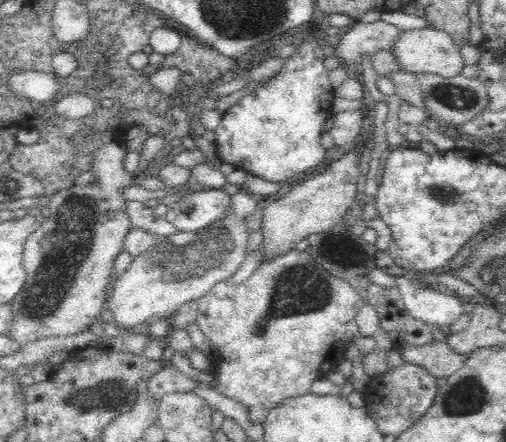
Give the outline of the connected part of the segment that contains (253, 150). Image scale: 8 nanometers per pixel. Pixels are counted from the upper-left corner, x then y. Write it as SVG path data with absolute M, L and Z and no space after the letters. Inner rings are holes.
M304 42L290 58L286 58L284 70L272 78L268 84L258 86L254 92L246 92L246 96L230 106L222 114L222 122L216 128L216 148L214 154L222 158L224 164L234 164L236 170L244 170L246 174L256 174L270 182L288 182L288 178L296 174L304 174L306 170L320 166L326 158L322 146L322 124L334 110L334 88L330 84L330 72L324 68L324 52L316 42Z

